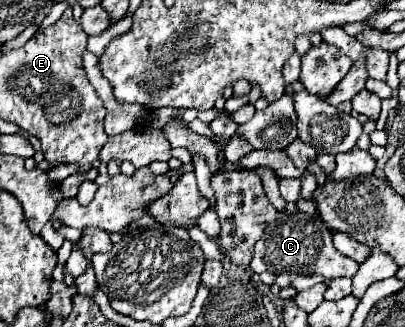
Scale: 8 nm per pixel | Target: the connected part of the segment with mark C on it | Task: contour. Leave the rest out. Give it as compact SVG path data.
M280 212L278 220L266 228L262 238L256 242L254 256L250 268L256 274L270 272L270 274L322 274L326 280L334 280L340 276L354 276L356 262L338 254L332 244L332 234L326 230L318 214L302 214L302 212Z

